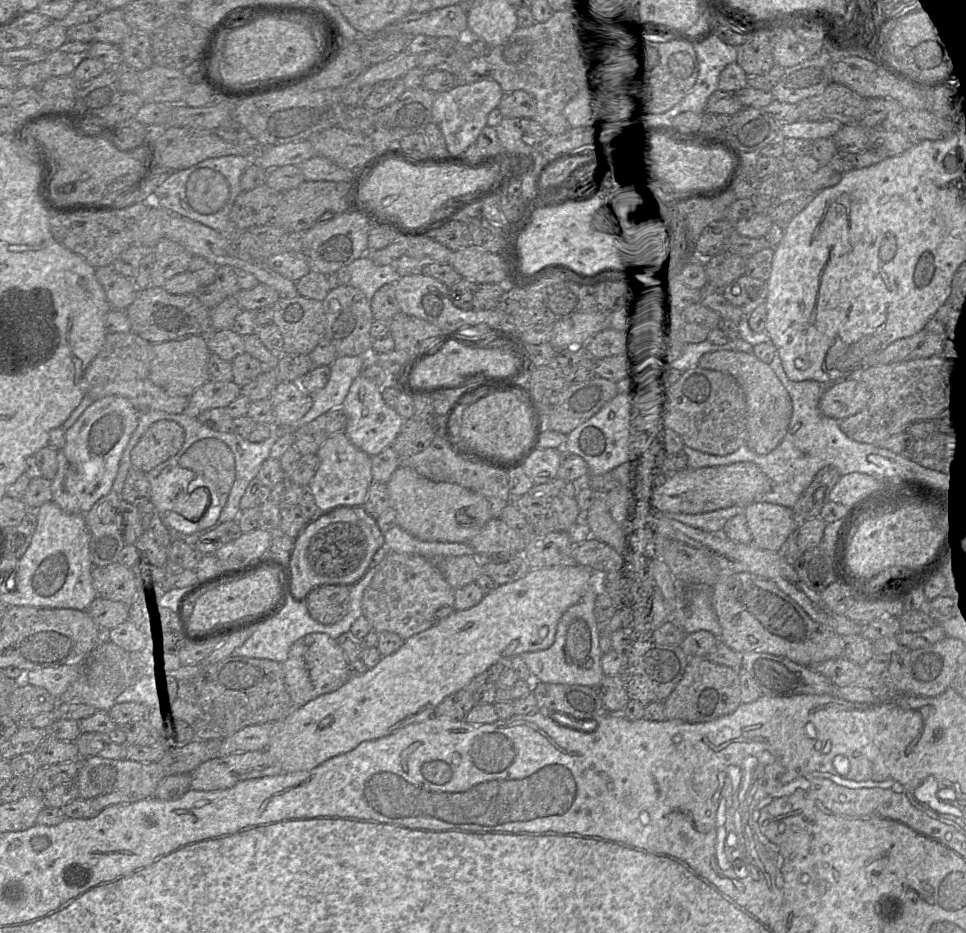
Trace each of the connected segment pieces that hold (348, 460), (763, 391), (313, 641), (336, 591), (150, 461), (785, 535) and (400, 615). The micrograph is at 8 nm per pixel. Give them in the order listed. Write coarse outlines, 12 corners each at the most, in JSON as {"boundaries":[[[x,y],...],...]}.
{"boundaries":[[[346,433],[328,438],[307,490],[330,512],[363,506],[371,457]],[[719,350],[697,365],[733,377],[746,440],[765,455],[784,439],[791,397],[752,353]],[[325,633],[297,640],[283,663],[302,706],[342,687],[348,664]],[[328,586],[305,604],[315,621],[333,625],[348,614],[350,591]],[[154,422],[131,451],[132,467],[148,473],[175,456],[185,431]],[[753,502],[753,544],[782,551],[800,523],[792,508]],[[389,553],[362,598],[373,631],[404,640],[453,606],[434,561]]]}

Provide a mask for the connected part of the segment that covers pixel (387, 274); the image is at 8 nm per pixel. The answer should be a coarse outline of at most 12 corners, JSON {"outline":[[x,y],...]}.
{"outline":[[369,255],[348,266],[350,285],[368,300],[400,278],[392,265]]}

